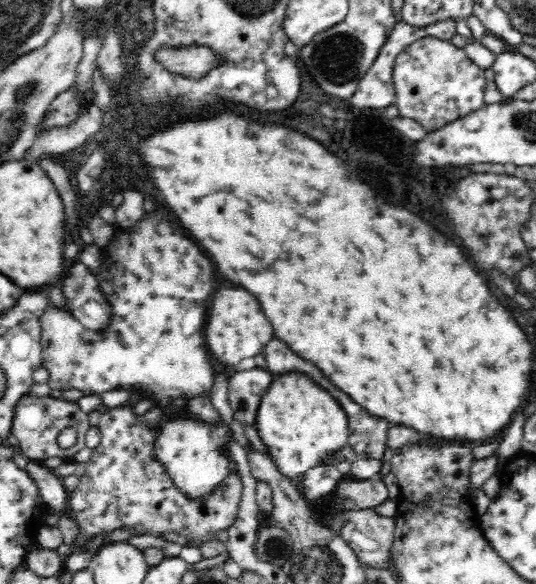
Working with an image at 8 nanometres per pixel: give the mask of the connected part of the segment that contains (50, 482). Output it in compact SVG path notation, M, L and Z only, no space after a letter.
M29 459L25 469L35 479L47 507L53 508L59 513L65 513L68 493L63 485L62 478L51 473L51 468L47 467L44 461L38 459Z

